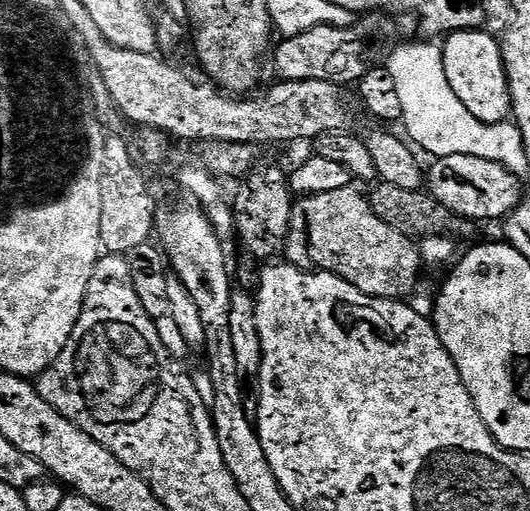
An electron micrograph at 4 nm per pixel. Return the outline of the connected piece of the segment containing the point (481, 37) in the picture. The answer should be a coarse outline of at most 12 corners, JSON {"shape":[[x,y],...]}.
{"shape":[[483,28],[443,38],[444,70],[466,111],[509,120],[500,41]]}

